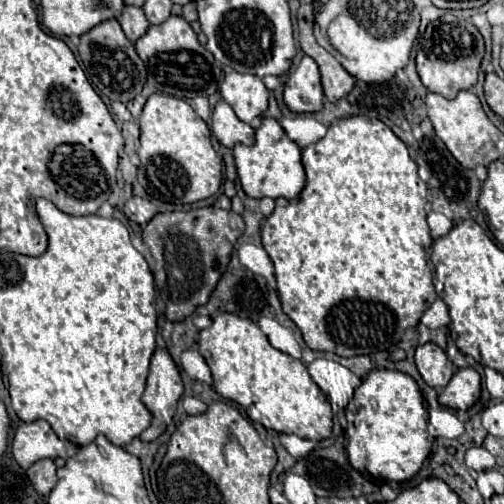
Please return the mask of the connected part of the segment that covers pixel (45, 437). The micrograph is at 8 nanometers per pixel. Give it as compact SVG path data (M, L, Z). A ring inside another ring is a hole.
M38 419L34 423L20 423L12 441L12 455L22 469L28 469L38 459L54 457L72 457L78 451L78 445L70 441L60 441L52 427Z

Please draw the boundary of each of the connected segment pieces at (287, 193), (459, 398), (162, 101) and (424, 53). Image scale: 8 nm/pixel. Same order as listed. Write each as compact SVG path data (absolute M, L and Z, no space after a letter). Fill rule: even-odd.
M264 117L260 129L256 129L256 143L250 147L236 145L232 151L234 151L236 169L238 169L238 179L248 197L296 199L300 195L304 187L304 167L300 161L300 147L288 139L288 135L284 133L284 129L276 119Z
M470 367L458 369L452 375L450 383L444 387L444 391L440 391L438 395L438 403L442 407L460 411L470 409L478 399L480 399L480 375Z
M154 93L140 115L138 181L152 199L184 205L214 195L222 183L222 159L212 147L210 129L183 99Z
M446 13L440 19L428 23L424 39L418 45L416 69L428 91L444 95L446 99L454 99L458 91L476 85L484 53L484 39L480 31L466 19L458 19L452 13Z

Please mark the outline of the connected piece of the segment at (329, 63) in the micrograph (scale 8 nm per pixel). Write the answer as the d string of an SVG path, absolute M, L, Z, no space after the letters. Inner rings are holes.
M300 21L300 25L298 25L298 39L300 39L302 51L308 57L312 57L318 63L318 67L320 67L322 87L324 87L326 99L330 103L336 103L336 101L344 99L354 87L354 77L348 75L348 71L338 63L336 57L332 57L324 47L320 47L316 43L314 33L312 33L312 23Z

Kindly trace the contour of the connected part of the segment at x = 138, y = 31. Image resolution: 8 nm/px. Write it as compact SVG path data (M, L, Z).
M126 7L118 21L120 21L120 25L122 25L124 35L126 35L132 43L136 43L136 41L148 31L148 27L150 27L144 11L138 9L138 7Z

